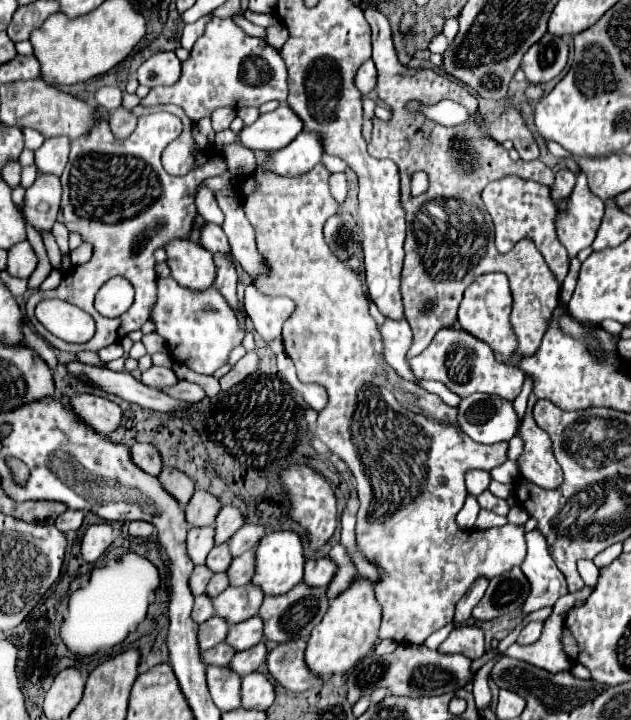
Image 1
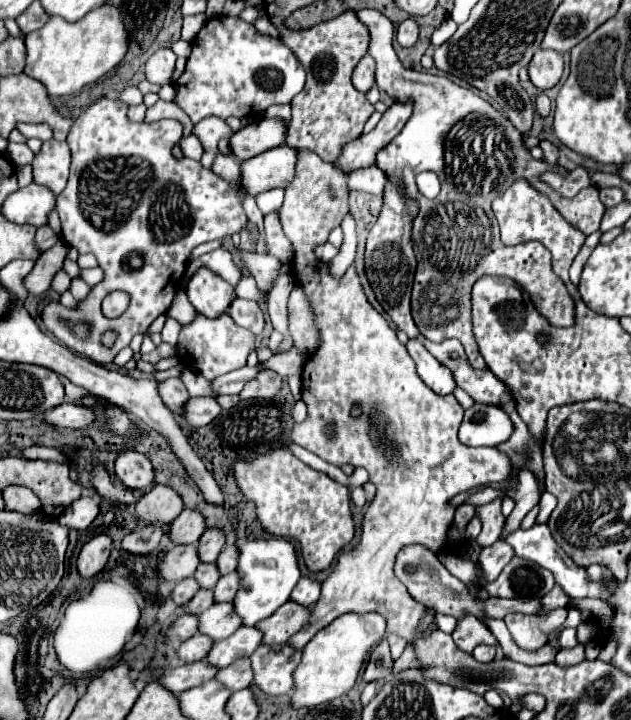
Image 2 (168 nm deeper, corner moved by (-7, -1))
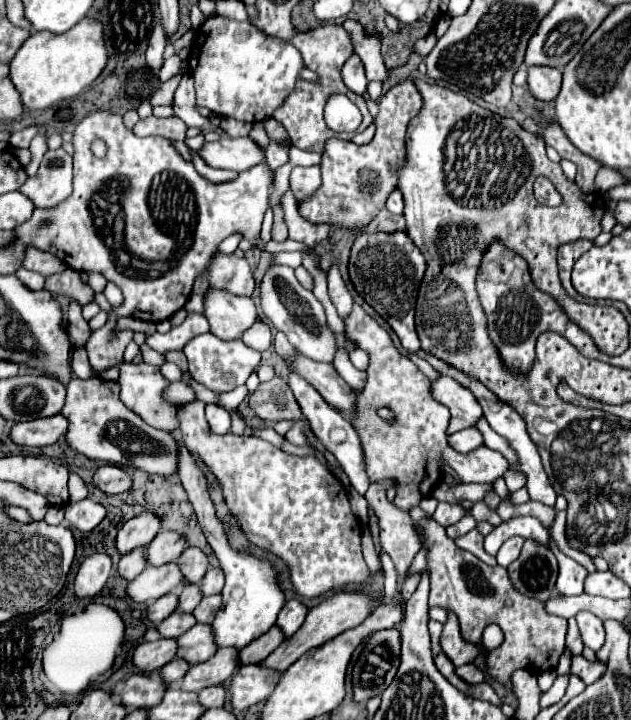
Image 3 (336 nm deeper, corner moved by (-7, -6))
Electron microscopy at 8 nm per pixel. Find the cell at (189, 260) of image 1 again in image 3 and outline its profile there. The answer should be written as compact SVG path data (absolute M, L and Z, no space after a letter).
M209 290L205 294L205 318L217 338L239 340L259 316L251 298L237 298L233 294L221 294L221 290Z

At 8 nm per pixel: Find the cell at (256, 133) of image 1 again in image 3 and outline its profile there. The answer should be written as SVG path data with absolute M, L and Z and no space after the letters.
M219 138L217 142L205 142L197 154L211 168L225 168L245 172L263 162L261 148L249 138Z

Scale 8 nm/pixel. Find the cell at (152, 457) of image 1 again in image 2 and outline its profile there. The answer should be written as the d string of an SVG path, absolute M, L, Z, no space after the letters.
M125 449L115 461L115 475L121 479L125 487L137 489L137 487L149 487L155 481L155 471L147 455Z

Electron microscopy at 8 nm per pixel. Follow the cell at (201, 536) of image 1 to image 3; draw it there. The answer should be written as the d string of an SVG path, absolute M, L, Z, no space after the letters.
M167 564L161 568L147 566L133 582L129 582L125 592L133 602L147 604L161 598L163 594L177 590L181 584L183 584L183 578L175 564Z

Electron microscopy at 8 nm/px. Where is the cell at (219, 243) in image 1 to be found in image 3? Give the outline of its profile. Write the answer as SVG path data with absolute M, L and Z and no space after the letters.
M271 266L269 268L269 272L265 274L265 278L261 282L261 310L263 310L265 318L277 330L287 334L289 342L293 342L293 346L297 346L297 350L303 356L313 358L315 362L333 364L333 358L337 352L337 336L327 326L327 318L325 318L325 310L323 310L321 302L313 296L311 290L305 290L297 282L293 268L289 268L289 266Z

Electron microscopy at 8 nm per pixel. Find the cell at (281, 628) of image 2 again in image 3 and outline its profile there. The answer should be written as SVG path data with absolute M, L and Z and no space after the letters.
M273 626L273 630L269 630L267 634L255 638L249 646L245 646L245 650L239 652L239 666L247 666L247 664L255 664L267 658L267 654L271 654L281 642L285 640L285 636Z

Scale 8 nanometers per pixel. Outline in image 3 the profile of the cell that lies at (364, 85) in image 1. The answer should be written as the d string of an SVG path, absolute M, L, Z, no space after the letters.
M353 54L349 58L349 62L343 64L343 70L341 70L341 78L345 82L345 86L349 90L353 90L355 94L363 94L365 88L367 88L367 78L365 78L365 70L361 66L361 60L357 58L357 54Z

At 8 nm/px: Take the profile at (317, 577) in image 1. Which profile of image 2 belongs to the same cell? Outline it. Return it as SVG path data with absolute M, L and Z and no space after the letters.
M301 577L297 587L293 589L293 601L297 601L299 605L309 607L311 603L319 601L319 593L321 593L321 583L311 579L311 577Z

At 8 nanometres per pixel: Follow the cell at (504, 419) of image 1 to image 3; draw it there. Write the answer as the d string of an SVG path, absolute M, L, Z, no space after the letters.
M465 428L449 436L449 446L457 452L469 452L483 444L483 436L477 428Z

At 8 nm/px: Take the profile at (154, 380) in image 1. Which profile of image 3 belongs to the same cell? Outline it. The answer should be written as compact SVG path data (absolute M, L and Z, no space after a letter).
M199 400L185 404L185 410L181 410L181 440L191 456L203 460L203 464L215 474L223 490L223 502L227 504L231 516L237 518L247 540L265 552L273 552L287 564L293 592L301 598L313 600L347 584L365 584L371 578L371 570L361 556L361 526L351 512L347 490L339 478L315 456L291 456L255 436L213 434L205 420L203 408L205 404Z

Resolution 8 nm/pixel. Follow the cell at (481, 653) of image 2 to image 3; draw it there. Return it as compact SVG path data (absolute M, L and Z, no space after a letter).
M465 664L465 666L461 666L461 668L455 668L455 672L457 672L459 678L461 678L463 682L467 682L467 684L479 684L479 682L483 682L483 672L477 670L473 664Z

